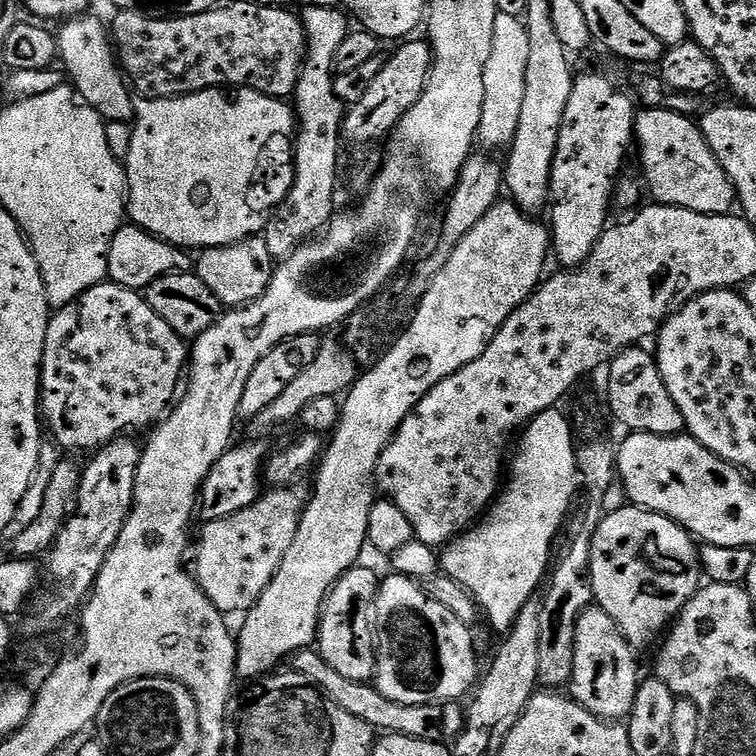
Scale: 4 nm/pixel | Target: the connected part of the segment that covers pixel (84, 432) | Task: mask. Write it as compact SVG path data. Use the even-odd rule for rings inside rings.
M111 282L94 286L78 299L51 313L40 367L43 423L62 447L87 454L103 448L116 437L140 431L143 433L168 415L177 399L189 360L185 337L170 330L170 326L154 314L147 299L137 289Z

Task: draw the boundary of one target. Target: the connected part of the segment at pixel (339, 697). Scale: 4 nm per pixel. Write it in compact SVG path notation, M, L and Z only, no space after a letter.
M315 647L303 648L290 657L290 664L295 671L304 677L312 687L320 689L324 695L331 698L342 710L354 714L354 718L362 718L380 734L395 734L406 738L422 738L423 740L438 740L441 742L455 741L464 730L466 712L456 702L443 704L399 704L390 702L383 696L372 682L354 682L350 678L342 678L326 658Z

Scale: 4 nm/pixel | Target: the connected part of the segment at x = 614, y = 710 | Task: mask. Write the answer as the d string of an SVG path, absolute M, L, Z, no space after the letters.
M599 606L585 608L583 614L578 618L574 634L574 666L570 681L571 699L602 720L623 721L634 706L636 687L639 686L642 679L642 671L640 672L639 666L636 665L635 655L637 656L637 653L628 643L628 639L620 633L618 626L610 618L610 614L606 614Z

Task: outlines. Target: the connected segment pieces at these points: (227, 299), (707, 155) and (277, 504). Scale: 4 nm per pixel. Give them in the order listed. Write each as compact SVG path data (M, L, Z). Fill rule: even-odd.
M257 234L239 240L236 244L203 249L195 257L194 271L198 278L202 278L202 282L206 282L210 294L218 298L220 305L231 310L242 308L263 294L272 277L274 261L270 246L266 246L263 235Z
M667 106L641 107L634 125L634 148L640 151L643 187L655 203L694 210L694 214L726 216L733 211L737 203L736 188L718 158L714 158L706 138L700 133L699 123L692 116L684 116Z
M276 486L265 494L257 495L250 506L220 520L210 520L203 525L200 541L195 541L196 568L194 575L200 589L214 602L219 612L247 613L253 608L266 586L274 578L290 542L294 542L296 527L304 512L306 492L297 486Z

